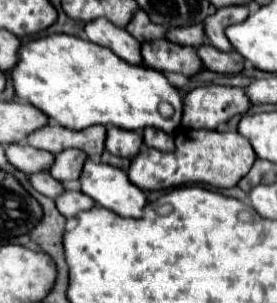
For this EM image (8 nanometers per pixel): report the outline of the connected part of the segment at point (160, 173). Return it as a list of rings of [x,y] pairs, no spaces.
[[[181,130],[175,136],[175,152],[161,152],[155,148],[141,150],[129,160],[127,176],[141,190],[167,190],[185,184],[209,184],[213,188],[231,188],[255,162],[251,144],[239,132],[217,130]]]

